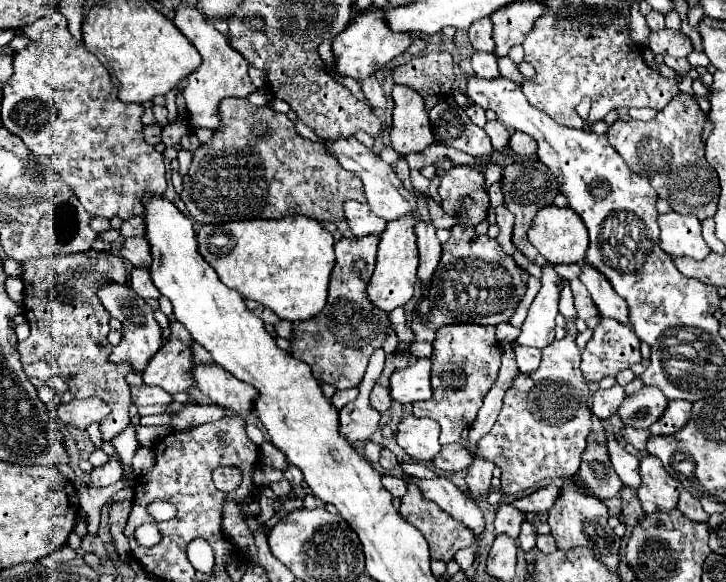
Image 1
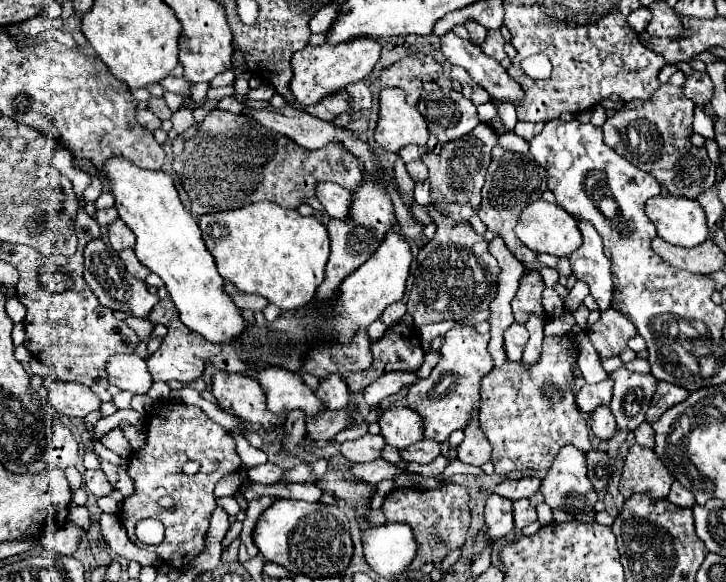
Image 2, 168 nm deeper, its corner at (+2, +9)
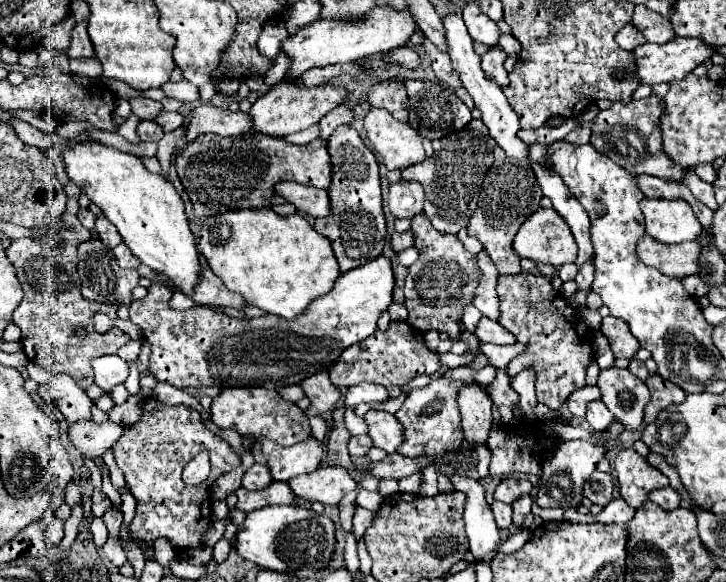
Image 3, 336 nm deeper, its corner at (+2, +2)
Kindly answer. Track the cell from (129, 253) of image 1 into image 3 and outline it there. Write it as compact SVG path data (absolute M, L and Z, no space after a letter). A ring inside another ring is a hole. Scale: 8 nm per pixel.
M99 216L99 218L97 218L95 230L97 230L101 242L103 242L105 246L109 246L109 248L115 248L117 244L123 242L123 240L121 240L121 234L117 232L117 228L115 228L105 216Z

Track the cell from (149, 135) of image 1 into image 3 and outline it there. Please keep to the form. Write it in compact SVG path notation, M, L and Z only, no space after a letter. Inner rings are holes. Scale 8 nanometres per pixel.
M139 120L139 126L137 126L137 134L143 142L159 142L163 138L163 130L157 122L153 120Z

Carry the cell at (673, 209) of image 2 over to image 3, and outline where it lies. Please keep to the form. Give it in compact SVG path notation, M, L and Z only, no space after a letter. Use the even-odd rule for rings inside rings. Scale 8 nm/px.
M643 198L641 210L645 216L647 234L663 244L679 244L699 240L703 228L691 206L685 200Z

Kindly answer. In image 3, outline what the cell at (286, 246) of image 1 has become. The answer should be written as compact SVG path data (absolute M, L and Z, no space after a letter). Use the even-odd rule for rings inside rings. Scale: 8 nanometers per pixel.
M267 208L217 214L203 222L197 246L229 290L239 292L251 306L285 320L301 316L315 298L333 288L339 276L329 240L299 214L285 218Z

